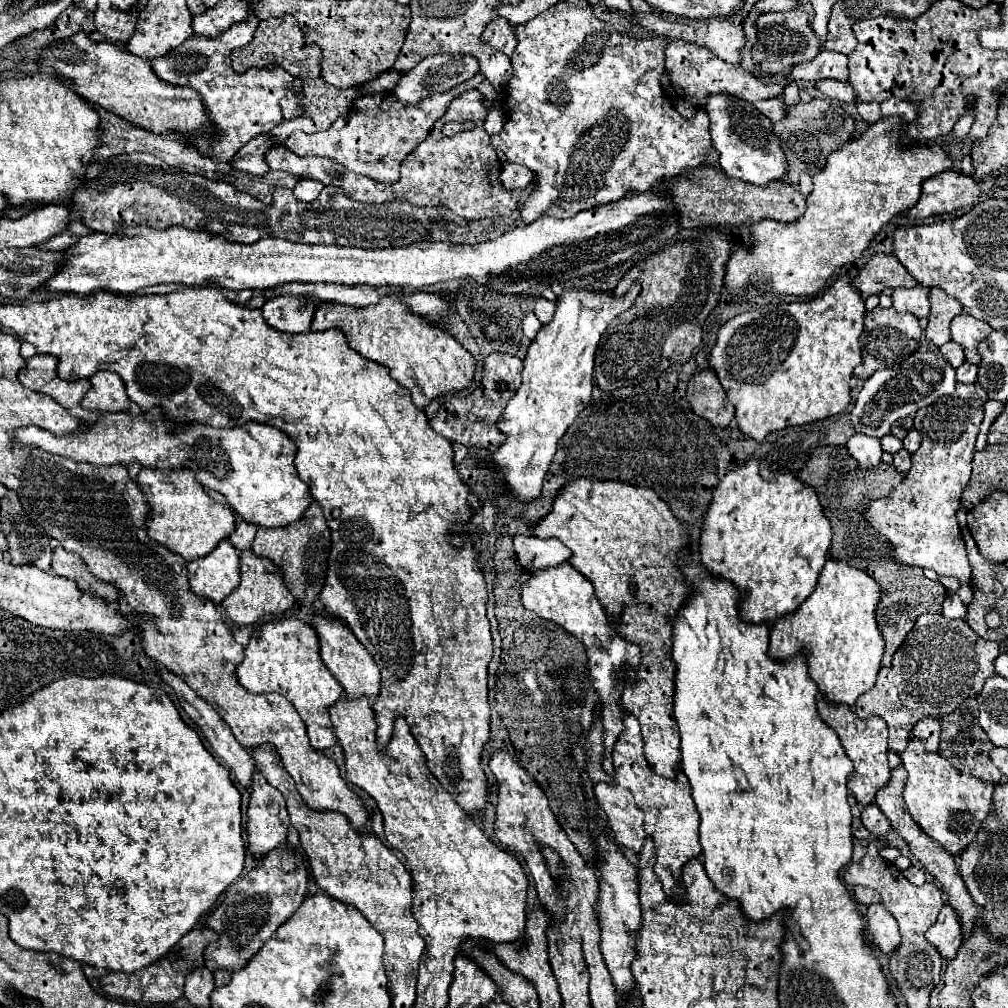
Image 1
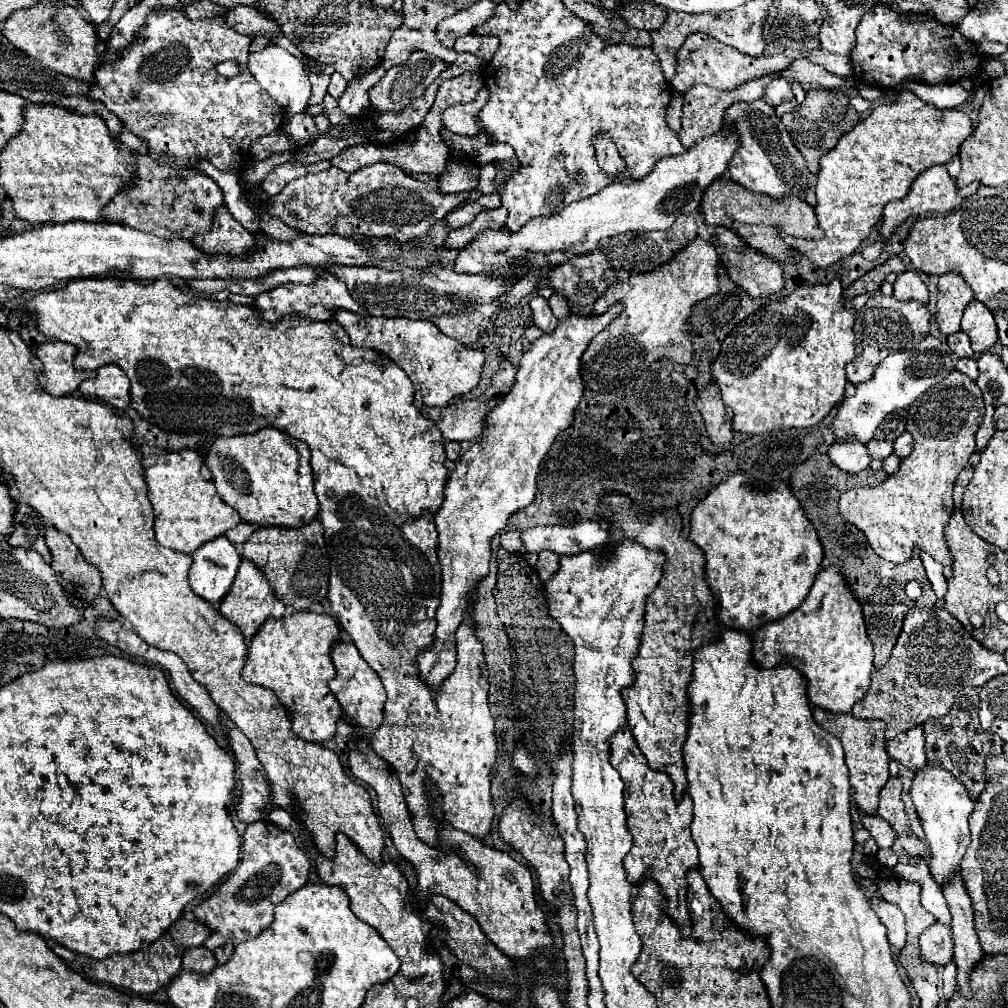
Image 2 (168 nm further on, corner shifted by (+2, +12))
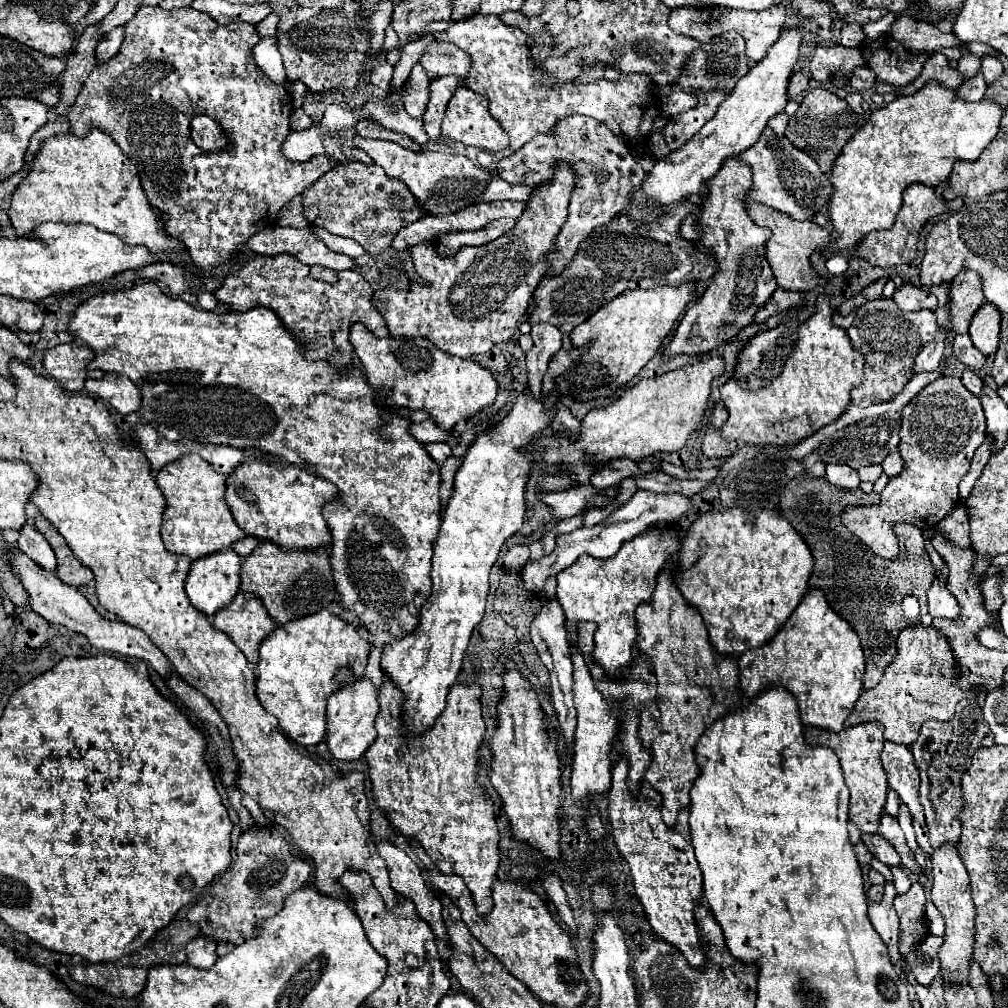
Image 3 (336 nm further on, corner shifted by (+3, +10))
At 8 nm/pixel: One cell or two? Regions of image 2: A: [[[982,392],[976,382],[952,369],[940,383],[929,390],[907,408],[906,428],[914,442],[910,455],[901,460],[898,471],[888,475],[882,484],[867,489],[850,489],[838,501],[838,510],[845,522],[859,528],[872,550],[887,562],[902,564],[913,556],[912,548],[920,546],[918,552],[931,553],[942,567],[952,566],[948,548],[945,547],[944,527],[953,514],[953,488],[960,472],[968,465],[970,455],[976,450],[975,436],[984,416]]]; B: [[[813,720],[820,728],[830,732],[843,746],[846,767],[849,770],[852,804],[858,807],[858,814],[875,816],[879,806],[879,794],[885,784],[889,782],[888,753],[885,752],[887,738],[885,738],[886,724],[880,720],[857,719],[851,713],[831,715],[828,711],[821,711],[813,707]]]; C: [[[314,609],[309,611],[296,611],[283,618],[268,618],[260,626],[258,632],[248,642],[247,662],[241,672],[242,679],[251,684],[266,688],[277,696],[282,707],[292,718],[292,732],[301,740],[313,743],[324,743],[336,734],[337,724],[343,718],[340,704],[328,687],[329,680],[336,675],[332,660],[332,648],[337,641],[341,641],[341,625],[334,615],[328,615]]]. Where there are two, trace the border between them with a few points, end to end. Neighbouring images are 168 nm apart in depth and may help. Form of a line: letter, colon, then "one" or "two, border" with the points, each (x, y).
A: one
B: one
C: one

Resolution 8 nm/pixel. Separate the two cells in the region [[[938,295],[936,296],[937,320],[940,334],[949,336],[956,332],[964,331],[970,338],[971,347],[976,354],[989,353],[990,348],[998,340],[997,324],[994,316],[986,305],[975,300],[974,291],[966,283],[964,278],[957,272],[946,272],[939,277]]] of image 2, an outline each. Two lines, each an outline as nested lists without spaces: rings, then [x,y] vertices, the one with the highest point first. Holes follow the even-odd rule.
[[[946,272],[939,277],[936,296],[937,320],[940,334],[949,336],[961,331],[964,309],[973,300],[974,291],[957,272]]]
[[[973,300],[964,309],[961,331],[970,338],[971,347],[976,354],[989,353],[990,348],[999,339],[992,312],[979,300]]]

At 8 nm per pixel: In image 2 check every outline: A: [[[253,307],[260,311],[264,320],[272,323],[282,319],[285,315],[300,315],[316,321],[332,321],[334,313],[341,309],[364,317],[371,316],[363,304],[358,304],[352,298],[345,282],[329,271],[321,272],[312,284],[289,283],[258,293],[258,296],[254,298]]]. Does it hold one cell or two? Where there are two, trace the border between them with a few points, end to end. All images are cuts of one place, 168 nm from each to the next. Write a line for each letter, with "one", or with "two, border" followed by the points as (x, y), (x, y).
A: one

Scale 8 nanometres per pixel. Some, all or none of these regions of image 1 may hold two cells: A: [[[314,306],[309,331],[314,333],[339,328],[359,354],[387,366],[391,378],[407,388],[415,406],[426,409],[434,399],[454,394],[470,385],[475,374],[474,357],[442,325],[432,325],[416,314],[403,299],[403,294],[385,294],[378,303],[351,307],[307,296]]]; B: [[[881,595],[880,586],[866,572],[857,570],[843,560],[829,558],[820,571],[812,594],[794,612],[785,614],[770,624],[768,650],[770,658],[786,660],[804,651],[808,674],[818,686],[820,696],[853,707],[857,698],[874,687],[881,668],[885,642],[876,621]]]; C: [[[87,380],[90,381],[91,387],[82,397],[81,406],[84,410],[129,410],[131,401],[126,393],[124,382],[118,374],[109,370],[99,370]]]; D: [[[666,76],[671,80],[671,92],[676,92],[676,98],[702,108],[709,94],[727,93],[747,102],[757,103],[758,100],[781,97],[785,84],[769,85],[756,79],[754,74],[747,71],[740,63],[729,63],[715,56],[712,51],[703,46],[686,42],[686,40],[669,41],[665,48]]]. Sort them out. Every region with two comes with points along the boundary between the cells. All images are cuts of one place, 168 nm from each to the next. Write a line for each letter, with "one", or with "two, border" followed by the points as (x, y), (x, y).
A: one
B: one
C: one
D: one

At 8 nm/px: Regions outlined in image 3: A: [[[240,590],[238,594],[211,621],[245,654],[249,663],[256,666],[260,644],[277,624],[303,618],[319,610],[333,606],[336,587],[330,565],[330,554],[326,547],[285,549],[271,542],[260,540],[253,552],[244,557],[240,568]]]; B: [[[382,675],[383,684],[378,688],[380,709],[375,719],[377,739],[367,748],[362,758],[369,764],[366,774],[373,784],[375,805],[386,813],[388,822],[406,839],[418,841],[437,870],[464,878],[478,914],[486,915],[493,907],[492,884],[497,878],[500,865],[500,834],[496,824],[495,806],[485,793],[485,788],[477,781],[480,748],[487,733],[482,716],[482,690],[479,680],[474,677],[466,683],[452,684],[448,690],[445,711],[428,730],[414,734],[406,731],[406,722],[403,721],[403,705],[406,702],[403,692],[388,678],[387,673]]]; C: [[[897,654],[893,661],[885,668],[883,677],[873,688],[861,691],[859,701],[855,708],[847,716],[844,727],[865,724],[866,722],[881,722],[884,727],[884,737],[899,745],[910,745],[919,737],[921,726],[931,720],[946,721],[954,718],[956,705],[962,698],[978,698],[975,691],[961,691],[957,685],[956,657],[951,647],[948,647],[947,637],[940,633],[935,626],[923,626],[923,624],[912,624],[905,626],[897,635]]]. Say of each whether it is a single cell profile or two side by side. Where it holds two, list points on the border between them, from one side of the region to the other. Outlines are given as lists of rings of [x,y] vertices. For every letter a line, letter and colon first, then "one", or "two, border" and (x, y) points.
A: two, border (240, 589), (253, 592), (276, 624)
B: one
C: one

